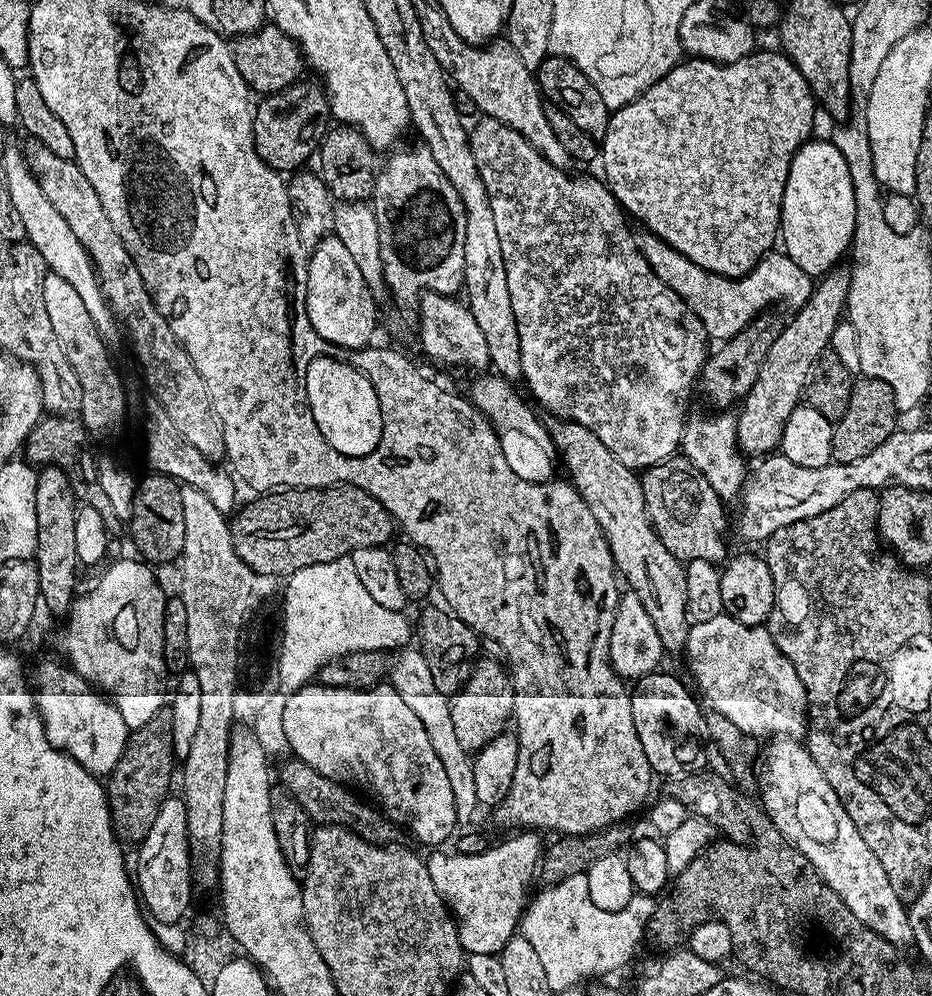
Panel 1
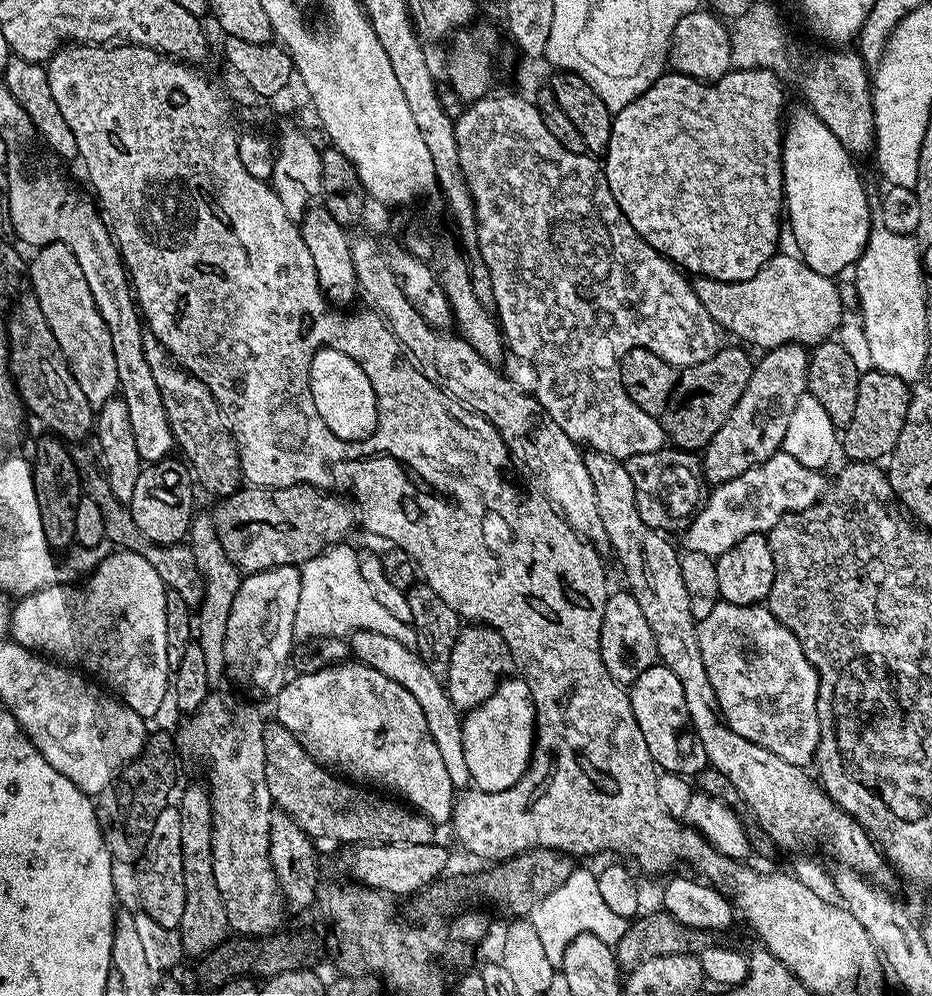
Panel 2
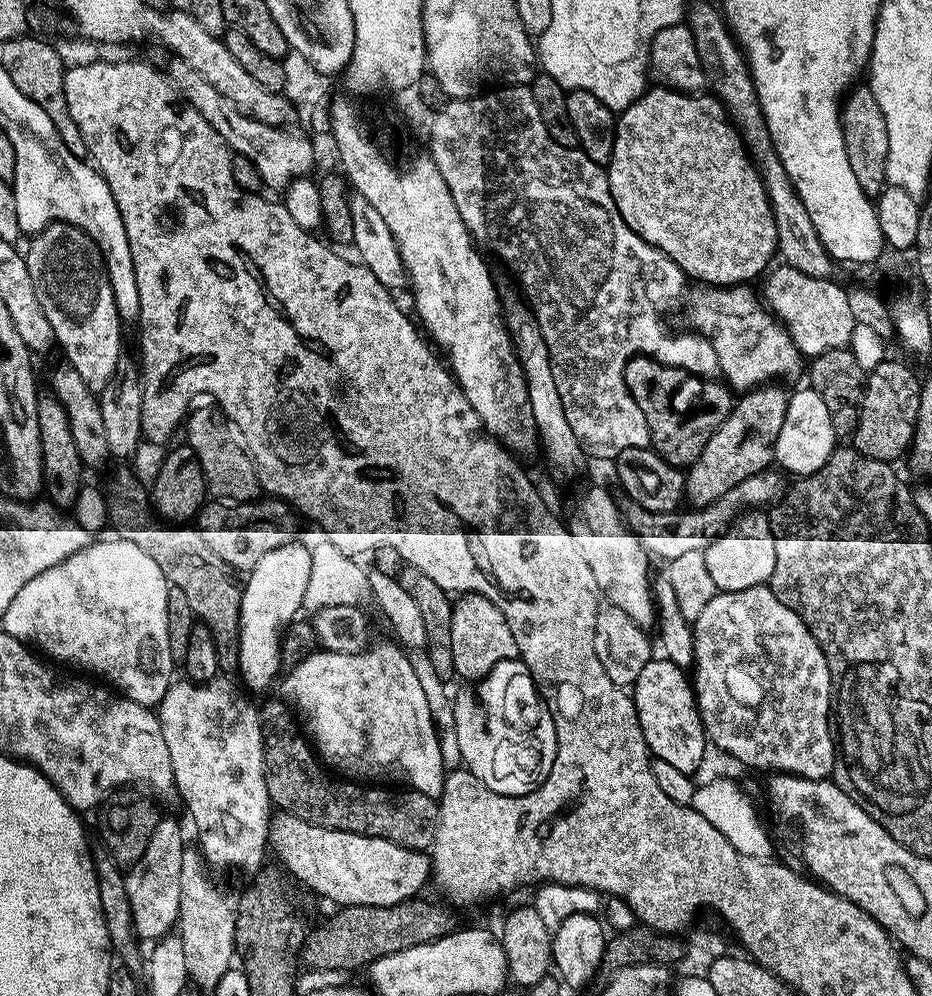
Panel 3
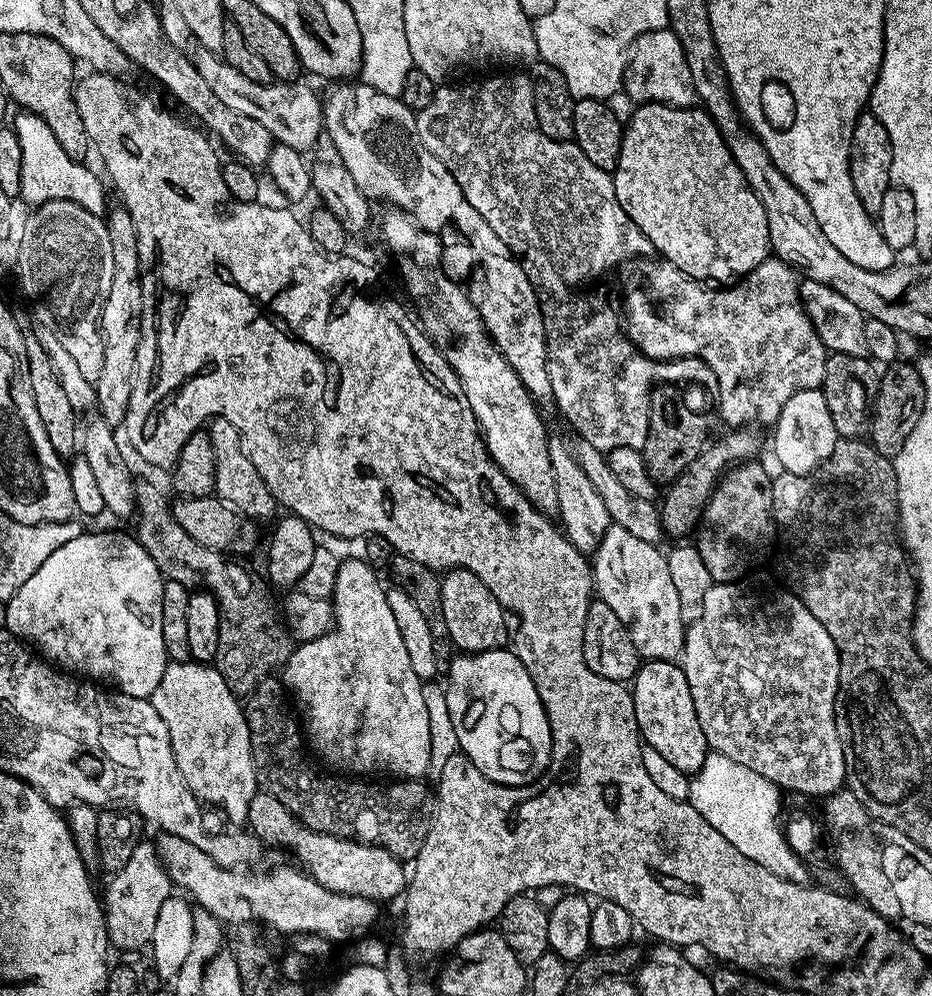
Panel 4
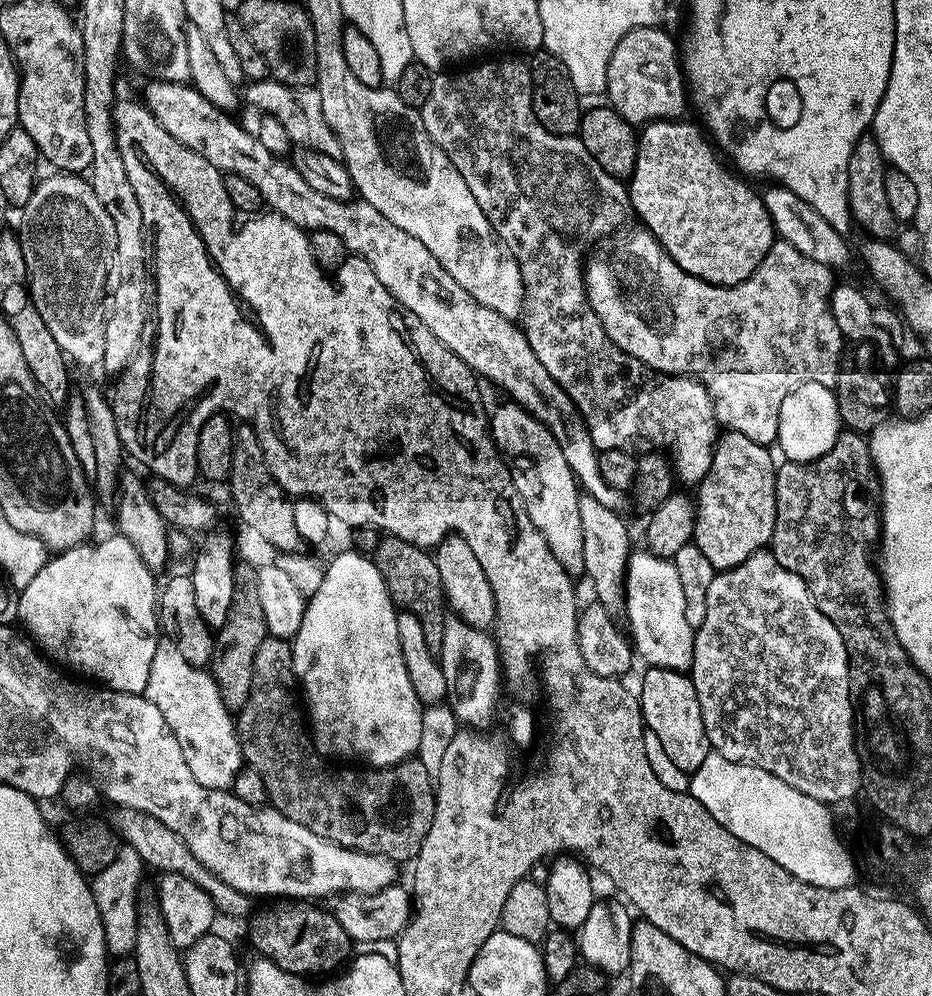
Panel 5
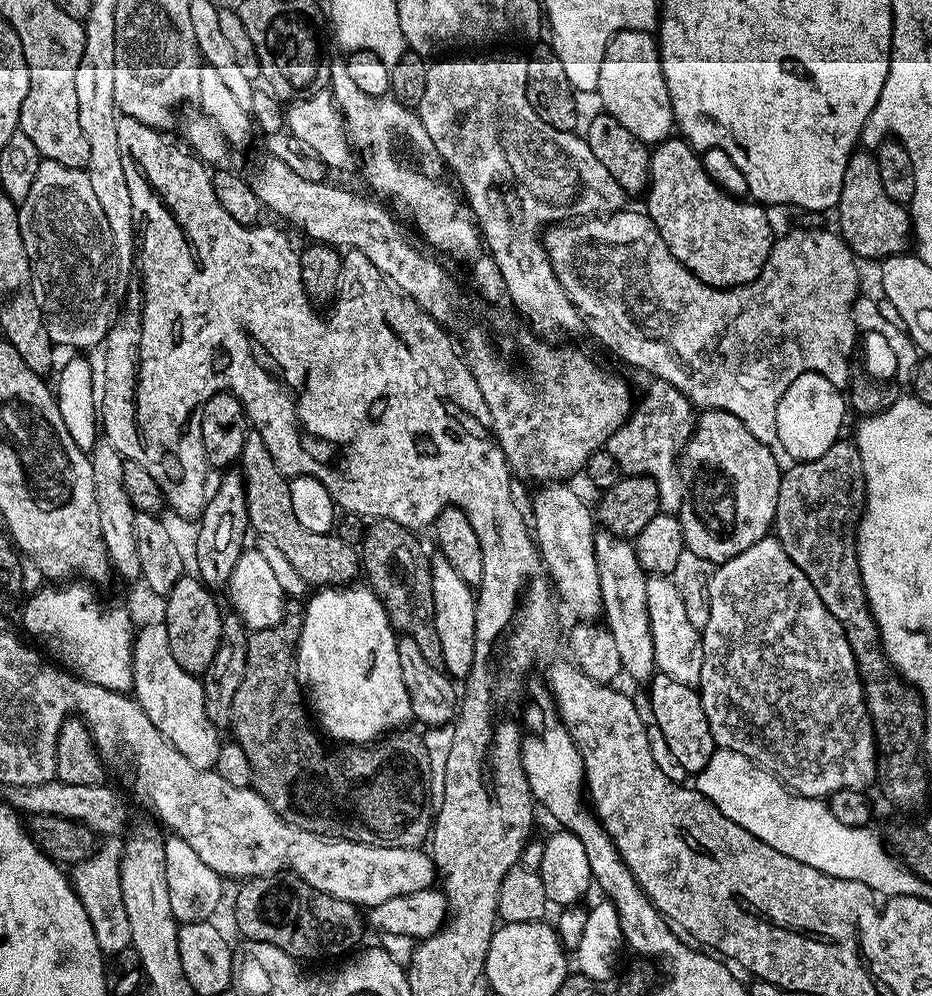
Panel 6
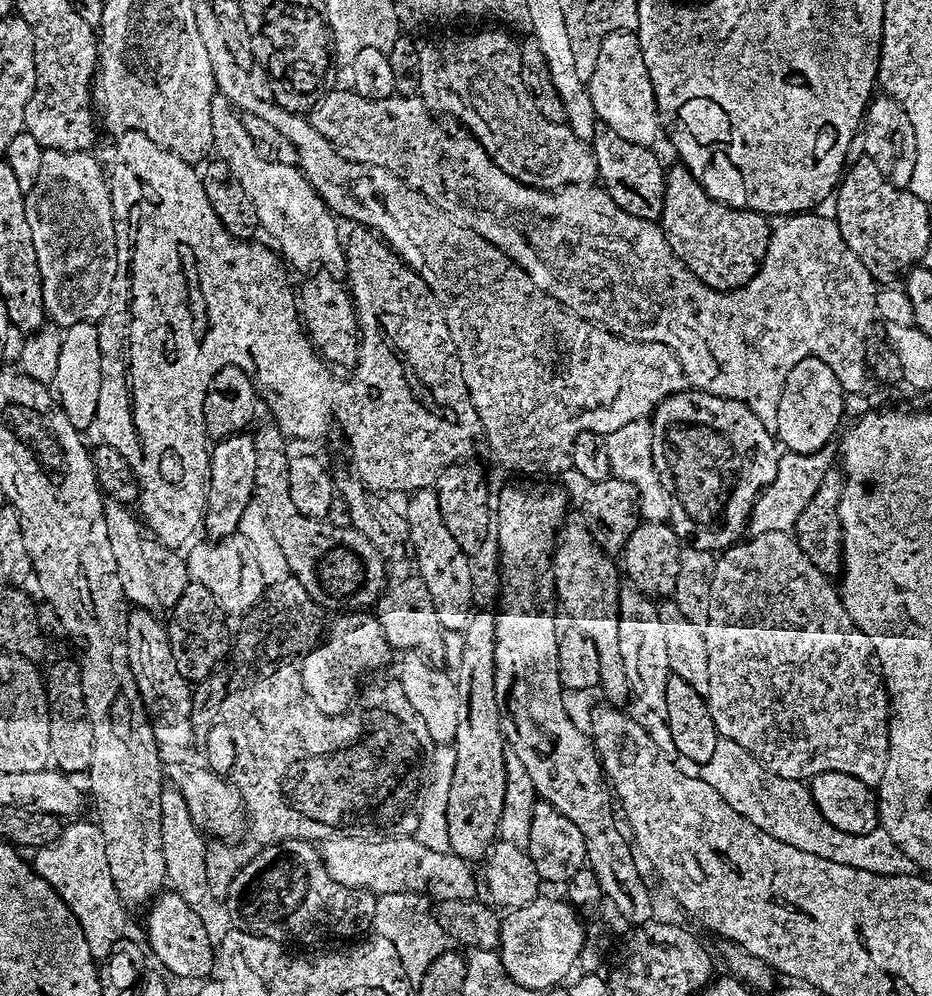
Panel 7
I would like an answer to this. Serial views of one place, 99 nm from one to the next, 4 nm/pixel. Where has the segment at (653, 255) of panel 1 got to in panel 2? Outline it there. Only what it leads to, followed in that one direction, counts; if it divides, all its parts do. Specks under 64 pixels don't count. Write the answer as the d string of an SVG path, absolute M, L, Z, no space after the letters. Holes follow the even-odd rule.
M799 255L771 256L749 280L715 280L696 276L691 281L698 302L706 306L716 327L737 336L745 345L757 344L760 350L777 348L783 344L815 346L831 340L846 319L844 300L836 289L837 281L830 276L810 270Z

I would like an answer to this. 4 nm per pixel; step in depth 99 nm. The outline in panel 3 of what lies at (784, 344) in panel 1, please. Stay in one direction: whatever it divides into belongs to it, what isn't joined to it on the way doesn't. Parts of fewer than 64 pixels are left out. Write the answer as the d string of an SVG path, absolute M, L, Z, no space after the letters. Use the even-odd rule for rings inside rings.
M773 382L743 393L733 403L726 422L714 430L710 442L706 442L706 450L702 450L699 458L687 469L684 494L692 508L705 508L718 502L722 494L734 490L738 482L765 471L773 463L778 434L786 418L789 395L789 389Z

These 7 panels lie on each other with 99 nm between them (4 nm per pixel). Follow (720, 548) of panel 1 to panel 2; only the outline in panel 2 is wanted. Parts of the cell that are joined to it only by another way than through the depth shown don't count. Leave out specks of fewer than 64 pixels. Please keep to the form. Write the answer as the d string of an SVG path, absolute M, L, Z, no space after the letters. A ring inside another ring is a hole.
M665 446L650 454L634 454L623 463L626 474L630 474L630 482L634 482L638 514L642 514L642 522L646 522L646 526L665 533L672 532L675 528L683 529L700 511L706 499L706 481L704 466L697 453Z

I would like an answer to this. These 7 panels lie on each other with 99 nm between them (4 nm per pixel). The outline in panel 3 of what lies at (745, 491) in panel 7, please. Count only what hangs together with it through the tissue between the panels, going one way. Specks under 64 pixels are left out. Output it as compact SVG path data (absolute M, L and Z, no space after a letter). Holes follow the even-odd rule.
M749 510L737 516L727 530L717 536L703 551L710 578L714 578L716 591L733 592L750 590L759 584L767 585L772 579L776 565L775 541L772 521L763 511Z

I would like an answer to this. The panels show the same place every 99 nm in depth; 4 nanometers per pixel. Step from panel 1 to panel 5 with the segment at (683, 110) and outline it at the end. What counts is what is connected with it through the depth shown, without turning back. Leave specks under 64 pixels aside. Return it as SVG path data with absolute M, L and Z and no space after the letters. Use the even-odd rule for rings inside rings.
M673 118L654 120L651 124L643 125L638 136L636 165L626 184L628 199L631 211L640 215L639 223L651 232L653 238L670 254L670 258L674 258L674 262L686 270L686 274L732 288L750 278L762 258L766 258L774 239L772 219L761 193L743 184L745 181L721 159L717 149L706 139L705 129L696 124L691 124L688 118Z

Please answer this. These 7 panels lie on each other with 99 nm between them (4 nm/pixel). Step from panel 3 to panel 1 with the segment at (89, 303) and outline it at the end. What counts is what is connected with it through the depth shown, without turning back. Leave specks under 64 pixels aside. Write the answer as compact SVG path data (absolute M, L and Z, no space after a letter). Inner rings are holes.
M45 275L42 298L46 301L50 326L54 326L54 334L66 354L66 362L70 362L74 374L78 374L78 386L82 386L82 402L78 413L80 423L93 437L114 431L124 420L124 388L112 369L112 360L108 357L109 345L98 334L94 318L90 318L82 298L74 290L74 286L66 282L66 278Z

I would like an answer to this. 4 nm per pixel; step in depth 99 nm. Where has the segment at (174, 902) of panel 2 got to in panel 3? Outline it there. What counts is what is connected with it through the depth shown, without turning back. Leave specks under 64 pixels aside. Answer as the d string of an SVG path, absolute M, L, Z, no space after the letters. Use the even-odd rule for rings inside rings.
M161 818L150 842L138 858L138 862L127 869L124 885L130 900L130 914L134 930L141 941L155 942L169 935L177 927L180 918L180 875L182 875L182 854L186 847L180 824L176 820Z

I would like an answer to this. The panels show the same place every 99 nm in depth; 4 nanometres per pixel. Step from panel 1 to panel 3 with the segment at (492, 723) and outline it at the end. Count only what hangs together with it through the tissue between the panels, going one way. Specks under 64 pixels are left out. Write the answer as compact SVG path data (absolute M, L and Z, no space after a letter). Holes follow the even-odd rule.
M466 592L455 597L450 622L450 642L454 658L454 673L464 682L481 680L498 662L515 660L520 651L514 642L514 634L498 606L477 592Z

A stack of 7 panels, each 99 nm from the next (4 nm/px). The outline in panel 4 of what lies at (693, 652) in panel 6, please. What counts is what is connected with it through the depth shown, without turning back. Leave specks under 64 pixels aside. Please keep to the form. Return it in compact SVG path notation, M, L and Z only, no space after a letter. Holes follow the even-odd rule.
M612 526L600 539L594 553L596 561L593 559L590 564L595 595L618 614L645 661L675 661L684 651L686 625L670 579L667 555L660 550L657 545L642 542L642 538L634 538L627 530Z

